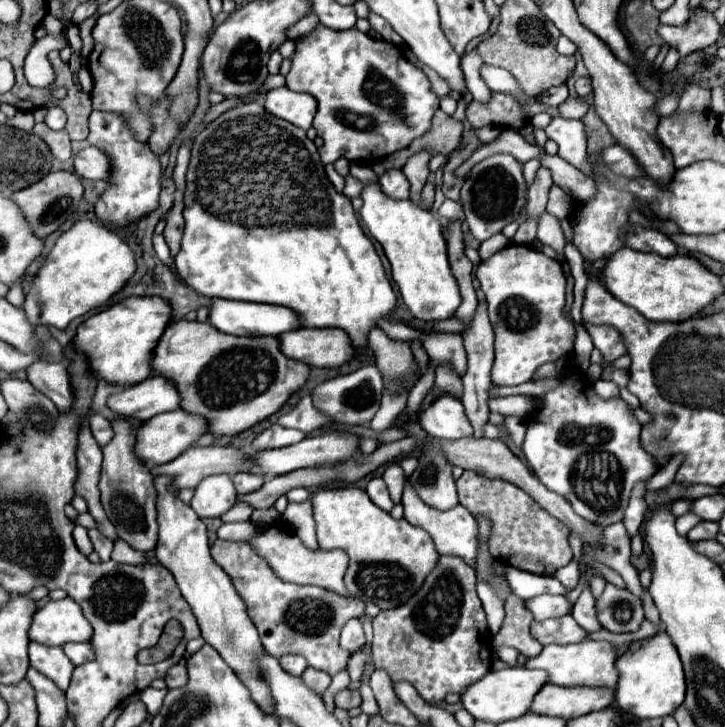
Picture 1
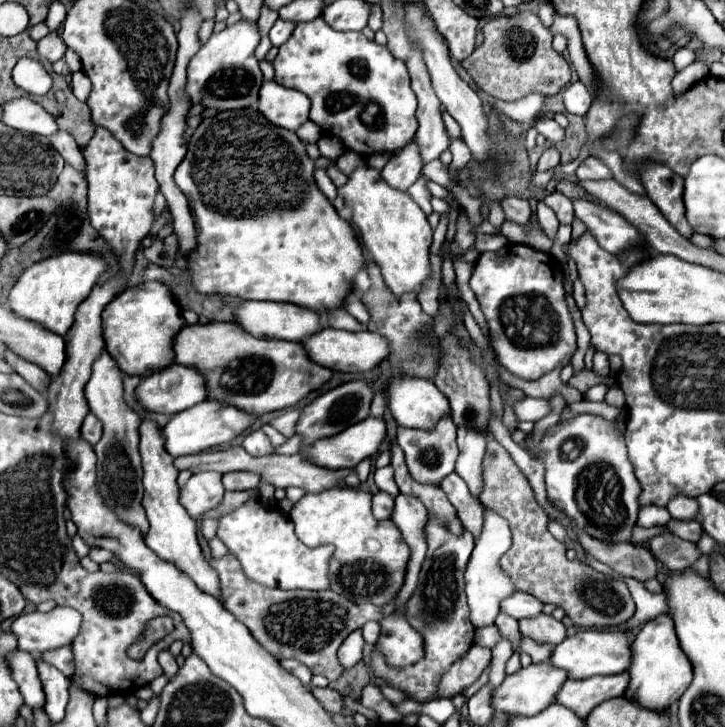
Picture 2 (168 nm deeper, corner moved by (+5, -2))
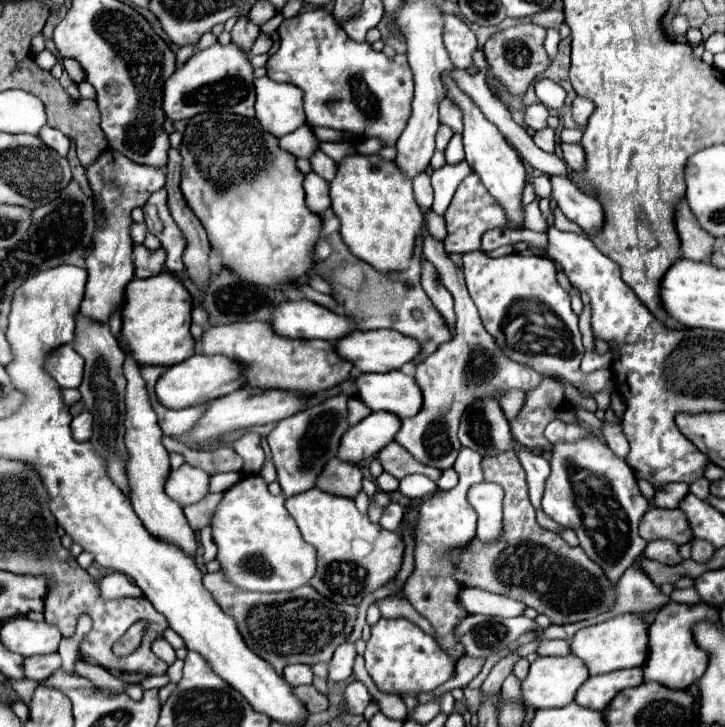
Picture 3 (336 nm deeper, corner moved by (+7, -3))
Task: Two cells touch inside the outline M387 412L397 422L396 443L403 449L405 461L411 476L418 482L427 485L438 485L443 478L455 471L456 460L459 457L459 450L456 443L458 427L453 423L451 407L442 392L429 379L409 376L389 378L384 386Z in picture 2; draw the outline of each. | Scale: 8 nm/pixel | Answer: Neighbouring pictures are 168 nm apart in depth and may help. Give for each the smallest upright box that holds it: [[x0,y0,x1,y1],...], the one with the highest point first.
[[383,376,451,430],[396,413,459,485]]

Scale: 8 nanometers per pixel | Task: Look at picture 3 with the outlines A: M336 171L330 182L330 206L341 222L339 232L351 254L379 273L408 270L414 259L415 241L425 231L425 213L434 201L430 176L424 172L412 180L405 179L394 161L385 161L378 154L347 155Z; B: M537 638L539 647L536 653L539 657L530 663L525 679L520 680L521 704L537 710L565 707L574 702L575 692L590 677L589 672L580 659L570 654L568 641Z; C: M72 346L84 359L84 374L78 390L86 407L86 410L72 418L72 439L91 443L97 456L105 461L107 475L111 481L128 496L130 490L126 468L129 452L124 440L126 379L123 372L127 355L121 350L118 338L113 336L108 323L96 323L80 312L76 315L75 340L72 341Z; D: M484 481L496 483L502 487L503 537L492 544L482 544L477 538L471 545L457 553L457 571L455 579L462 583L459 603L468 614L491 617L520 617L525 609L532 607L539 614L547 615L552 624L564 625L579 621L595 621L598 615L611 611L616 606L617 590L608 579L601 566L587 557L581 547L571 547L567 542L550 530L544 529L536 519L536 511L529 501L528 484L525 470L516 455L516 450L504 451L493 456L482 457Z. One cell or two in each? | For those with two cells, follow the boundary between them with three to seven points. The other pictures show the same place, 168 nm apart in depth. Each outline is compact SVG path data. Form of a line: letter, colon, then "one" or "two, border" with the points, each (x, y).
A: two, border (412, 180), (413, 197), (425, 212)
B: two, border (569, 654), (554, 655), (539, 656)
C: two, border (86, 409), (92, 417), (92, 433), (88, 441)
D: two, border (462, 586), (476, 586), (490, 592), (506, 594), (523, 602), (527, 607)

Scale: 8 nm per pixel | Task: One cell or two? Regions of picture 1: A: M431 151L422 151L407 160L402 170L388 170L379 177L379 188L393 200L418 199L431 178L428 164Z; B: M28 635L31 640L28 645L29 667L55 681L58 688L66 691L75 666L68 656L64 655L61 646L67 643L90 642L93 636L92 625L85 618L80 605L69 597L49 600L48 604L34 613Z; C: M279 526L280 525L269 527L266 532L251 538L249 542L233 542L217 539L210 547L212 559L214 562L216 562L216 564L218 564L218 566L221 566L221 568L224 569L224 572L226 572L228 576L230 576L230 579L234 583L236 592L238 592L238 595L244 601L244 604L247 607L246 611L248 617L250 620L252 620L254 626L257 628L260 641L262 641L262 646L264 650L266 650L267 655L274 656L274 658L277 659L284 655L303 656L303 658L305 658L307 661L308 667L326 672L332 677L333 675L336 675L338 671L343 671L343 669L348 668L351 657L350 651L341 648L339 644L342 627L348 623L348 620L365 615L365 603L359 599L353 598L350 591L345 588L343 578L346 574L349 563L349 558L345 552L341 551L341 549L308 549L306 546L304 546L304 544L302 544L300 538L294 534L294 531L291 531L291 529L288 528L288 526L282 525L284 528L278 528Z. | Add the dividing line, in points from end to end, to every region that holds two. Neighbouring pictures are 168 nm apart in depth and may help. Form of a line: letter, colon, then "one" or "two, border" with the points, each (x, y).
A: two, border (402, 170), (403, 176), (409, 184), (409, 193), (412, 198)
B: two, border (31, 641), (35, 640), (46, 645), (58, 645), (60, 647)
C: two, border (249, 542), (251, 547), (282, 579), (298, 584), (321, 586), (353, 598)

